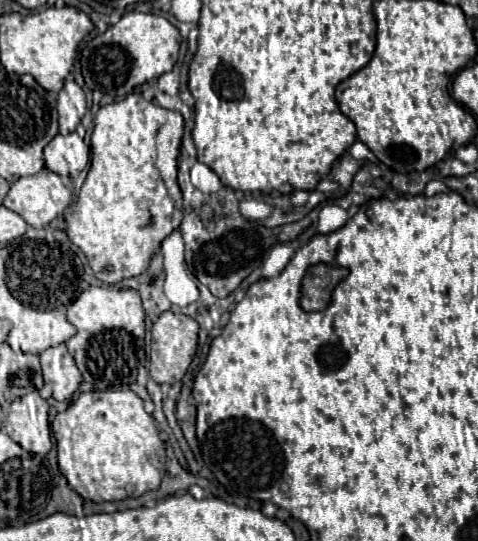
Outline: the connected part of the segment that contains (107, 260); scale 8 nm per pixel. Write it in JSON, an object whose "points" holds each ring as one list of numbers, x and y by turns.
{"points":[[133,92,121,102,101,106,93,118,95,130,91,136,91,168,77,202,67,214,67,236,87,256,95,278,107,286,119,284,125,278,135,278,147,270,161,242,181,224,183,196,177,184,177,168,181,156,183,116,147,102]]}

